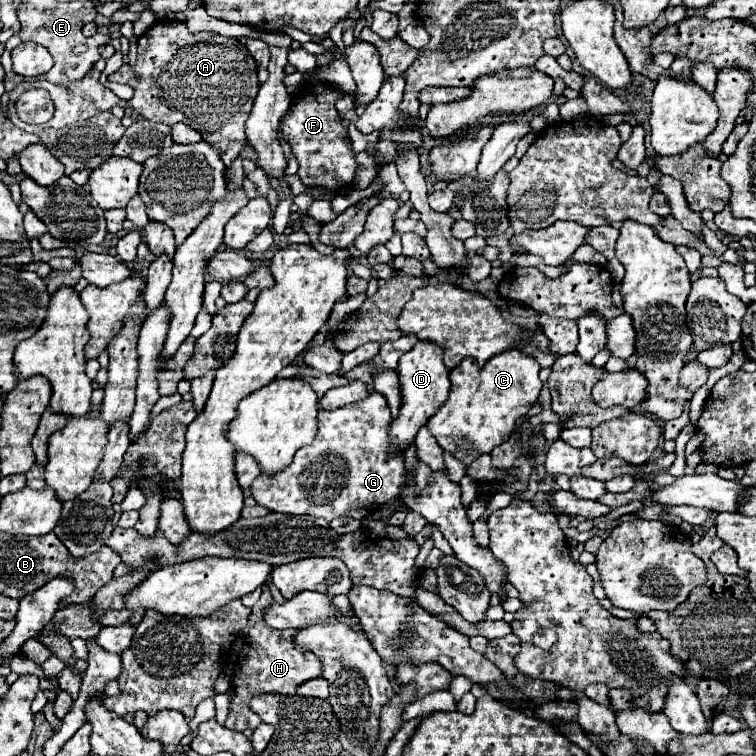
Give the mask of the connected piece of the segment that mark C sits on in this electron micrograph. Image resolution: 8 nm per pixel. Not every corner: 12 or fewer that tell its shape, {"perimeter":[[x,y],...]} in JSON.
{"perimeter":[[520,349],[450,371],[428,421],[470,465],[510,439],[540,395],[538,361]]}

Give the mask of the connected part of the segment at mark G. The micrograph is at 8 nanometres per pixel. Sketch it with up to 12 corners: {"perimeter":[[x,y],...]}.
{"perimeter":[[390,407],[320,411],[314,443],[250,487],[278,513],[368,517],[396,499]]}

